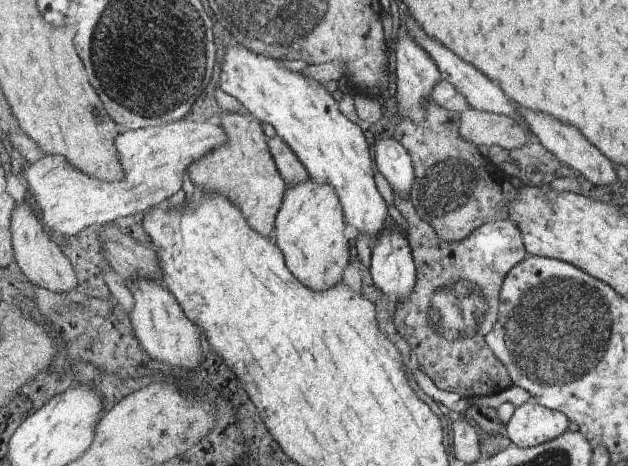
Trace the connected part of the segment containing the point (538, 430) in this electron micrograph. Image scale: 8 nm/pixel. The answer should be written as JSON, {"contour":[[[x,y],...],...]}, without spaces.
{"contour":[[[531,400],[514,409],[505,434],[518,447],[535,447],[559,438],[569,430],[569,416]]]}

